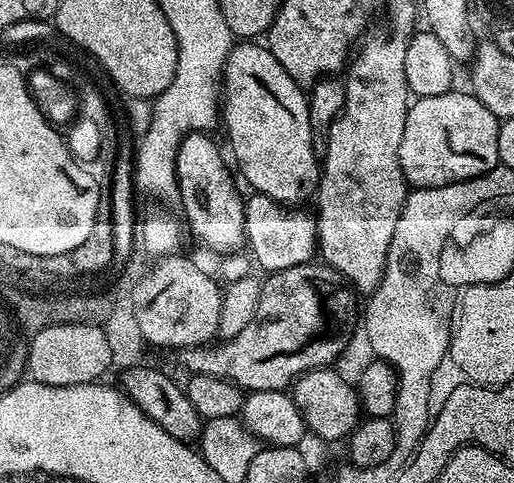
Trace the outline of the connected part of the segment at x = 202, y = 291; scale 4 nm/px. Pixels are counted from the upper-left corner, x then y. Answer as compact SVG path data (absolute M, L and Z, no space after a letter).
M182 256L157 259L133 290L134 316L147 345L162 348L203 347L215 339L223 289L196 263Z

